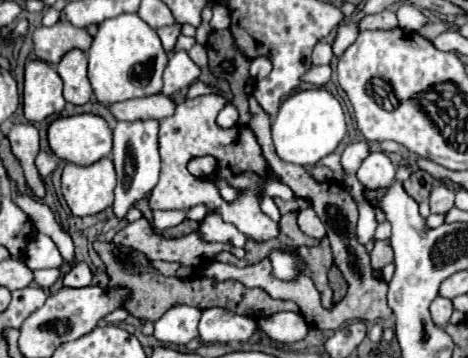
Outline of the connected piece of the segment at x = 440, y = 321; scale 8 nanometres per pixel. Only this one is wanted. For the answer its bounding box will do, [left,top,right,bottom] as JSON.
[430,296,452,326]

